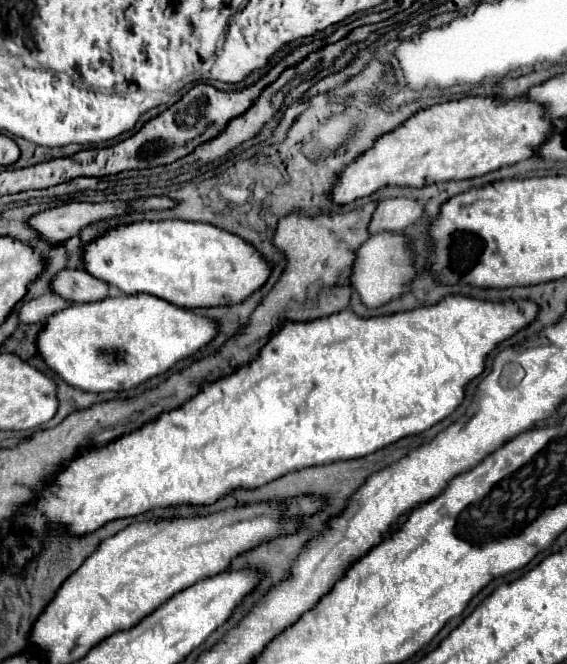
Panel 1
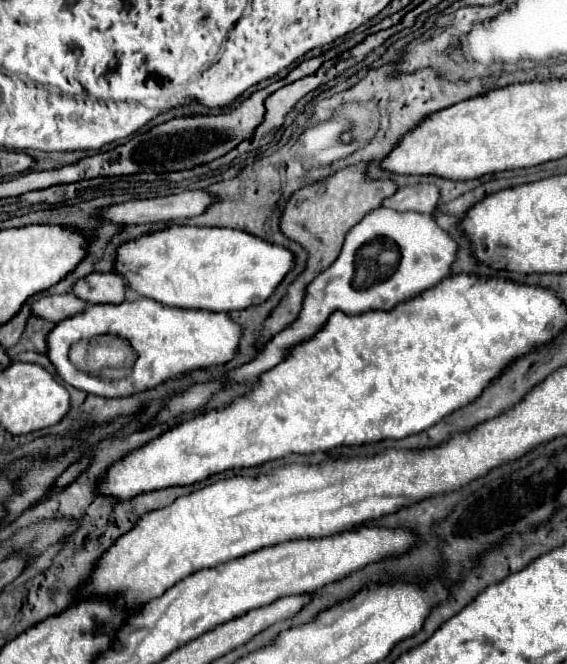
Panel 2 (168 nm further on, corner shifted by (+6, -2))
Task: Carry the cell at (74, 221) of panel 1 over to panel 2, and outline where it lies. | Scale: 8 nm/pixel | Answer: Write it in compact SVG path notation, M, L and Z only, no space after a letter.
M188 190L174 196L132 200L104 208L102 218L118 224L146 224L146 222L170 222L176 218L192 218L202 214L210 204L218 202L206 190Z

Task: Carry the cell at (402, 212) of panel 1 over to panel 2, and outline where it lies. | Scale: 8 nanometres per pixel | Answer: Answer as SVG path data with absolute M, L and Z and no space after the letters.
M416 184L416 186L406 186L400 188L394 196L384 200L386 208L398 210L398 212L422 212L422 214L432 214L434 208L438 206L440 200L440 190L434 184Z

